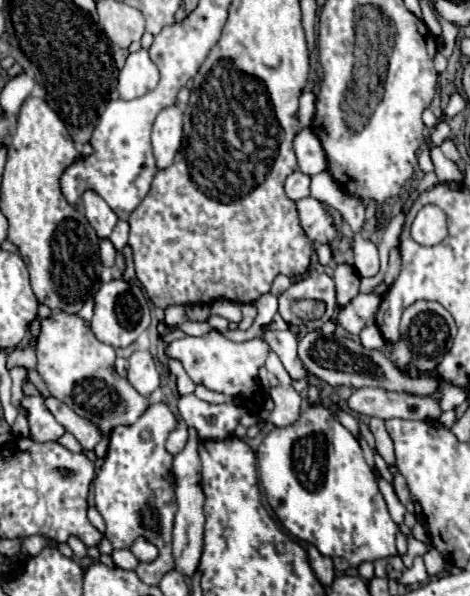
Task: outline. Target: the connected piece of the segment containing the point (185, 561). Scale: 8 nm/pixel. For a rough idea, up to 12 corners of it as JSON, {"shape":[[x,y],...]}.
{"shape":[[200,437],[174,457],[174,559],[184,575],[200,563],[204,493]]}

